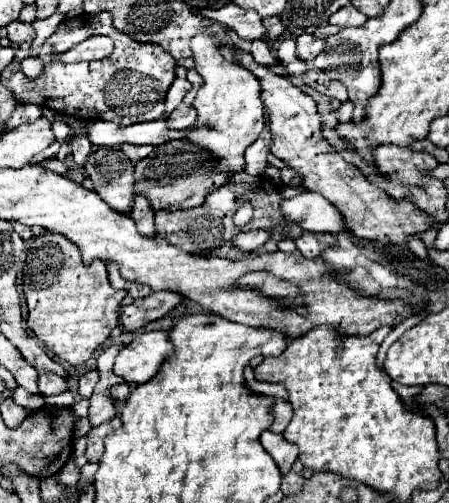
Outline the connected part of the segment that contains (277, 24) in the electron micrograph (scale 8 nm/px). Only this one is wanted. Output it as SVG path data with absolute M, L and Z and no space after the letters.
M266 17L266 19L262 19L262 23L266 25L266 31L268 31L266 41L268 41L268 39L270 39L270 41L278 39L278 37L286 31L284 25L282 25L282 21L280 21L280 17Z

